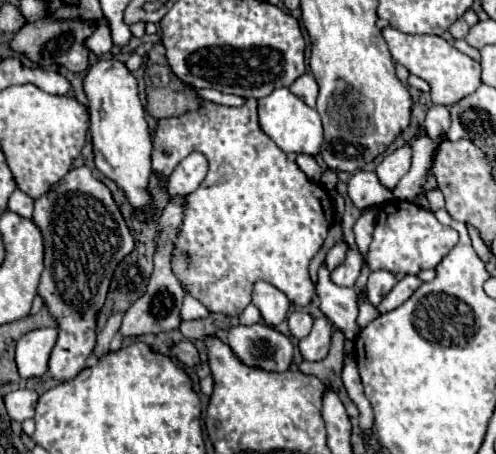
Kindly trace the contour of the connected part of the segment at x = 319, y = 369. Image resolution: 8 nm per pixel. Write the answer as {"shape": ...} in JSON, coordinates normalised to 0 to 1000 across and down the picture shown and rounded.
{"shape":[[[673,727],[669,736],[669,753],[665,753],[665,780],[645,793],[645,797],[605,797],[601,802],[601,815],[609,824],[629,824],[637,828],[641,837],[649,837],[649,846],[677,863],[690,881],[690,890],[698,894],[698,907],[706,921],[722,921],[722,903],[714,894],[714,885],[702,877],[698,859],[694,859],[694,846],[685,837],[685,819],[690,819],[690,802],[694,802],[694,736],[685,727]]]}

